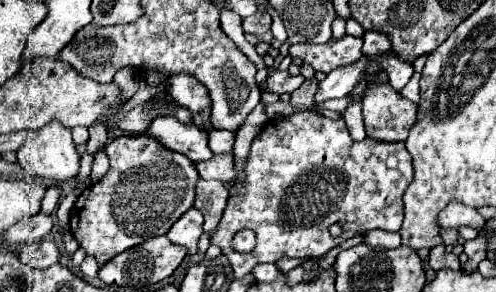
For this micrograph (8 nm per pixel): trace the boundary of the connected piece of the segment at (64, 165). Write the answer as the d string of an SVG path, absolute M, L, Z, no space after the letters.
M49 122L41 130L37 130L35 136L19 148L17 158L19 158L19 164L29 174L35 174L35 176L49 180L53 184L63 184L63 182L73 180L81 168L81 156L71 140L71 130L59 122Z

